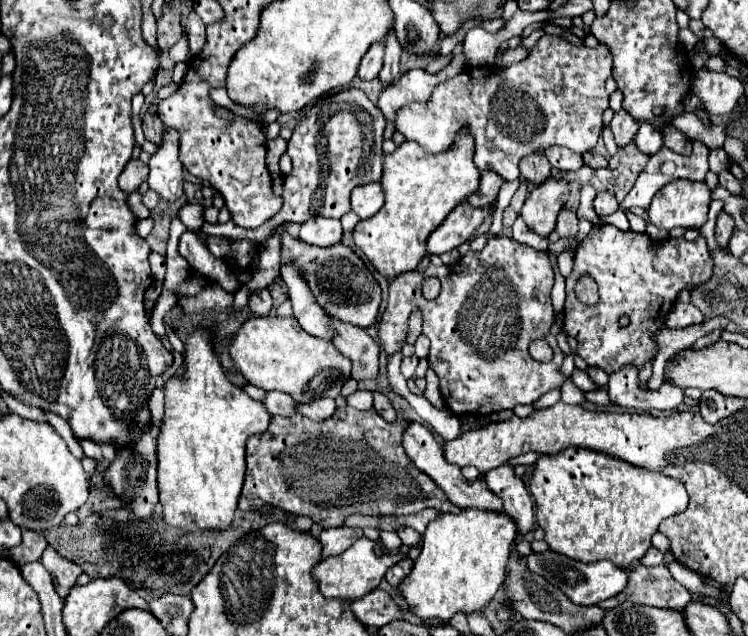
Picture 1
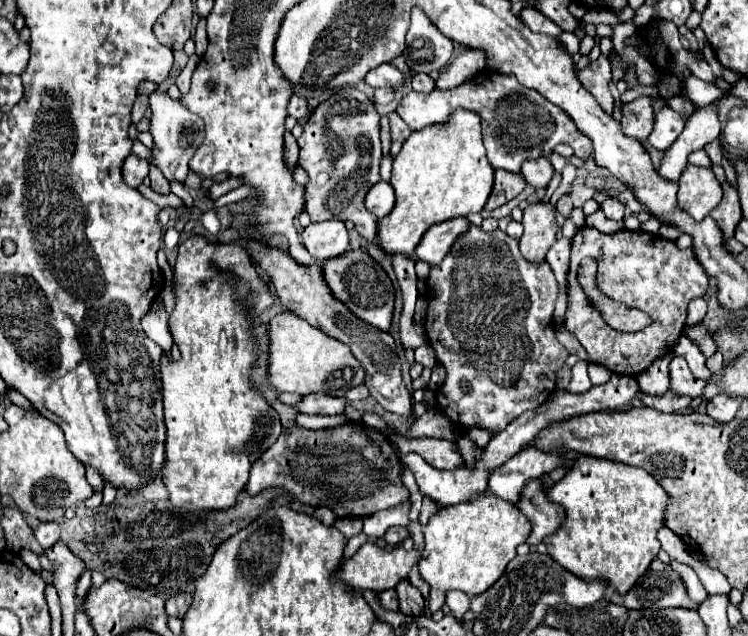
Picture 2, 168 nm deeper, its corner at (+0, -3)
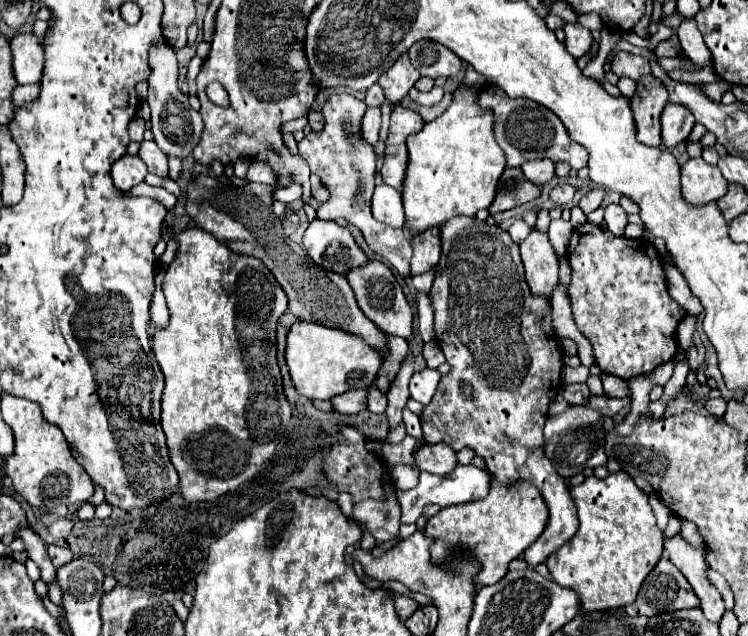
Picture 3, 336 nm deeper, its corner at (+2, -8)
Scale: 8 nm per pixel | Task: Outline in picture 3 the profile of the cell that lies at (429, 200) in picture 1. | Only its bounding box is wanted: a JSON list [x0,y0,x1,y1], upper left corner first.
[402,88,506,236]

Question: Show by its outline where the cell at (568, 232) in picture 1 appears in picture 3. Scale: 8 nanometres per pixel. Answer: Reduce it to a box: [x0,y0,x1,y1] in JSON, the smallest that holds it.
[550,184,576,206]

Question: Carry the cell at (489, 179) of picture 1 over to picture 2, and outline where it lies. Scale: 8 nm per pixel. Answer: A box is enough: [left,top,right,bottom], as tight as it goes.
[486,169,526,211]

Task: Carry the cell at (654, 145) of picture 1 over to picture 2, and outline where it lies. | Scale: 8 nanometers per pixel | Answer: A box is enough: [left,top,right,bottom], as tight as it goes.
[648,107,686,151]

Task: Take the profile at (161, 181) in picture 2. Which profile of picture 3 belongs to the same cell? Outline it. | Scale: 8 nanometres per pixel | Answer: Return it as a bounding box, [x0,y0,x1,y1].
[138,140,168,178]

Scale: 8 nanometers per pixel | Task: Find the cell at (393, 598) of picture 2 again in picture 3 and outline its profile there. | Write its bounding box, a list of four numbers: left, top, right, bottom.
[394,594,418,620]

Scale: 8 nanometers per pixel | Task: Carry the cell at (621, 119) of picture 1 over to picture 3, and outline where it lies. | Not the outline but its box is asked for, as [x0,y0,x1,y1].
[630,76,668,146]

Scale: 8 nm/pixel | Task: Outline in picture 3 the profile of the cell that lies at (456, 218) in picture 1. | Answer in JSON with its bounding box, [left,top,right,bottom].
[410,226,440,274]

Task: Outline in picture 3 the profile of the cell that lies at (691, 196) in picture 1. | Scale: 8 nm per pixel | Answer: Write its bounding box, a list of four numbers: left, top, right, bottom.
[680,158,728,206]

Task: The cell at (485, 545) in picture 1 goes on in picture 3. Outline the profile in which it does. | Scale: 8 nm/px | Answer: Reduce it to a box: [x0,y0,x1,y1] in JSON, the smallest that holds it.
[424,476,548,586]

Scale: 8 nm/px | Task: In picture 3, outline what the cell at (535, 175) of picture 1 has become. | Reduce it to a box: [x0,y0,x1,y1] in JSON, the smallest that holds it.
[522,158,556,186]

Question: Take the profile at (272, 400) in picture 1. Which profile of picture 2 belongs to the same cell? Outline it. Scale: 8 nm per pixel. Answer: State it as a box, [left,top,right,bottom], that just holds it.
[296,393,346,415]

